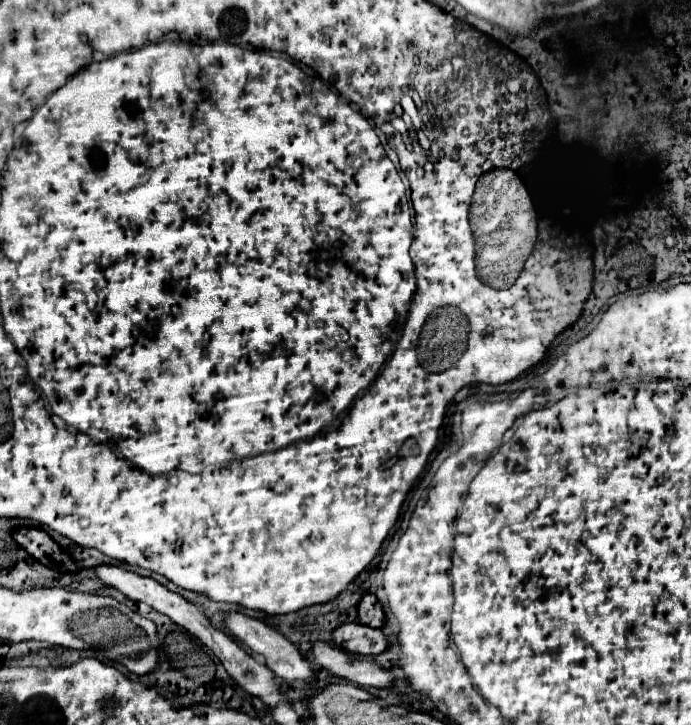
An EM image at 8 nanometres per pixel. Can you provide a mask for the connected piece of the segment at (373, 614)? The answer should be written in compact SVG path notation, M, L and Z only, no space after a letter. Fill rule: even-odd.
M364 593L360 603L358 603L358 621L370 627L382 627L384 623L384 611L382 605L378 603L376 595Z

